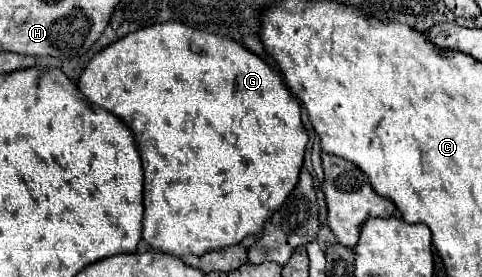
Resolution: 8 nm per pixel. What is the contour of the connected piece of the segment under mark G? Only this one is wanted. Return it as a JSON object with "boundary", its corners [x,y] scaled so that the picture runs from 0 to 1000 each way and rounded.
{"boundary":[[[340,79],[295,101],[286,116],[261,123],[257,137],[224,159],[216,181],[195,195],[174,260],[162,282],[162,325],[178,347],[178,361],[195,383],[207,383],[249,426],[278,484],[282,534],[290,542],[295,606],[299,606],[299,794],[295,794],[295,859],[320,903],[357,917],[357,924],[390,924],[390,917],[427,917],[436,903],[452,903],[465,888],[498,881],[506,852],[535,845],[544,809],[585,744],[593,708],[618,657],[618,628],[631,578],[631,542],[639,513],[639,484],[622,433],[618,361],[589,310],[577,260],[568,260],[544,209],[510,181],[485,144],[456,137],[378,79]]]}

